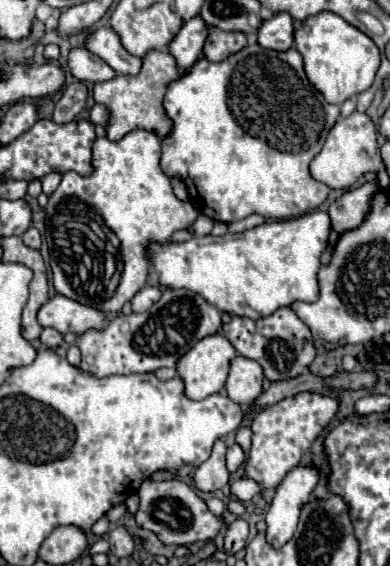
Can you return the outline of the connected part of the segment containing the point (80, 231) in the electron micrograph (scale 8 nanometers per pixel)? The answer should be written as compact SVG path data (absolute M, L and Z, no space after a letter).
M138 129L120 141L100 137L94 141L92 155L96 171L90 177L80 177L78 173L62 175L62 183L48 197L48 205L44 209L52 279L60 295L104 313L120 313L122 305L146 285L152 265L148 245L168 243L174 231L188 229L196 221L198 211L190 201L180 201L174 195L170 179L160 167L162 145L154 133Z

